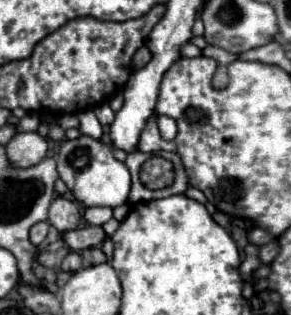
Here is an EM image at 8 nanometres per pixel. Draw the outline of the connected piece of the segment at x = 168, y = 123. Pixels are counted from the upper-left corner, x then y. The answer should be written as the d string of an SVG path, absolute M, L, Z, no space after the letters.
M158 115L157 124L160 129L160 133L165 140L172 140L175 138L178 131L175 120L164 115Z

